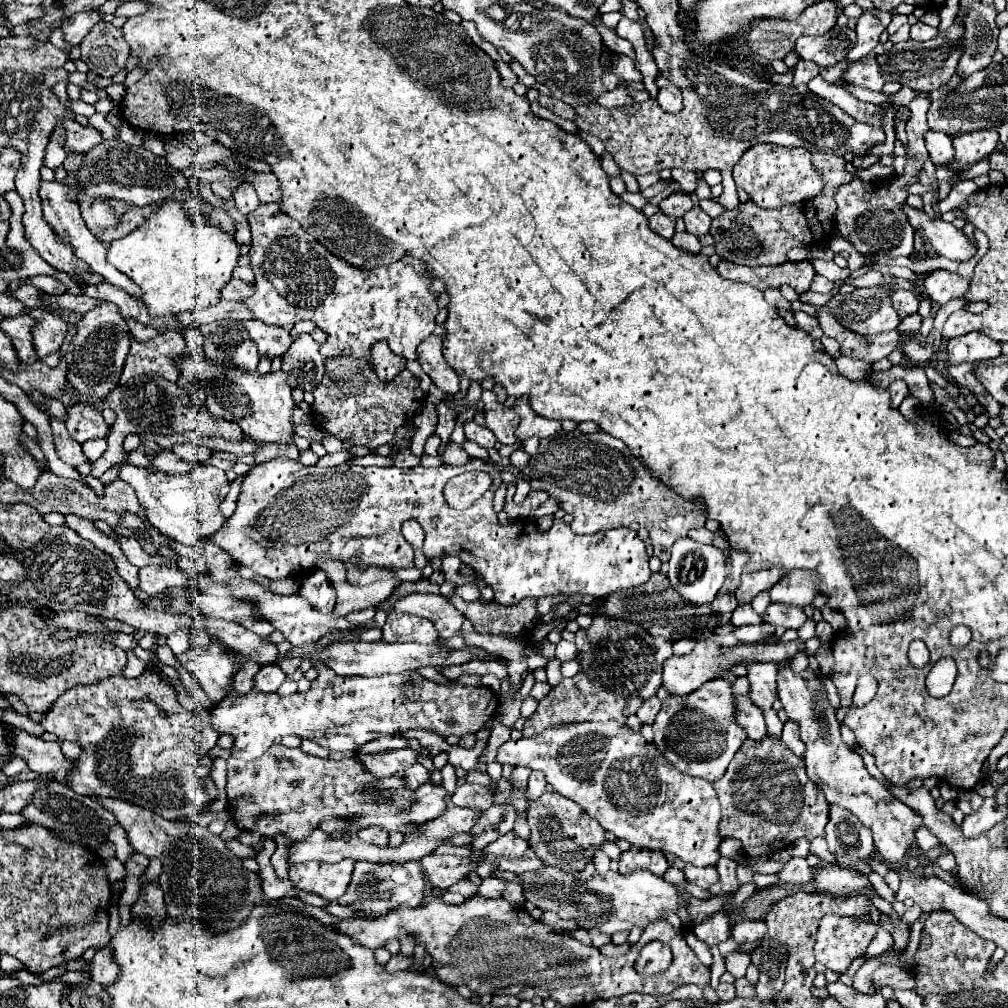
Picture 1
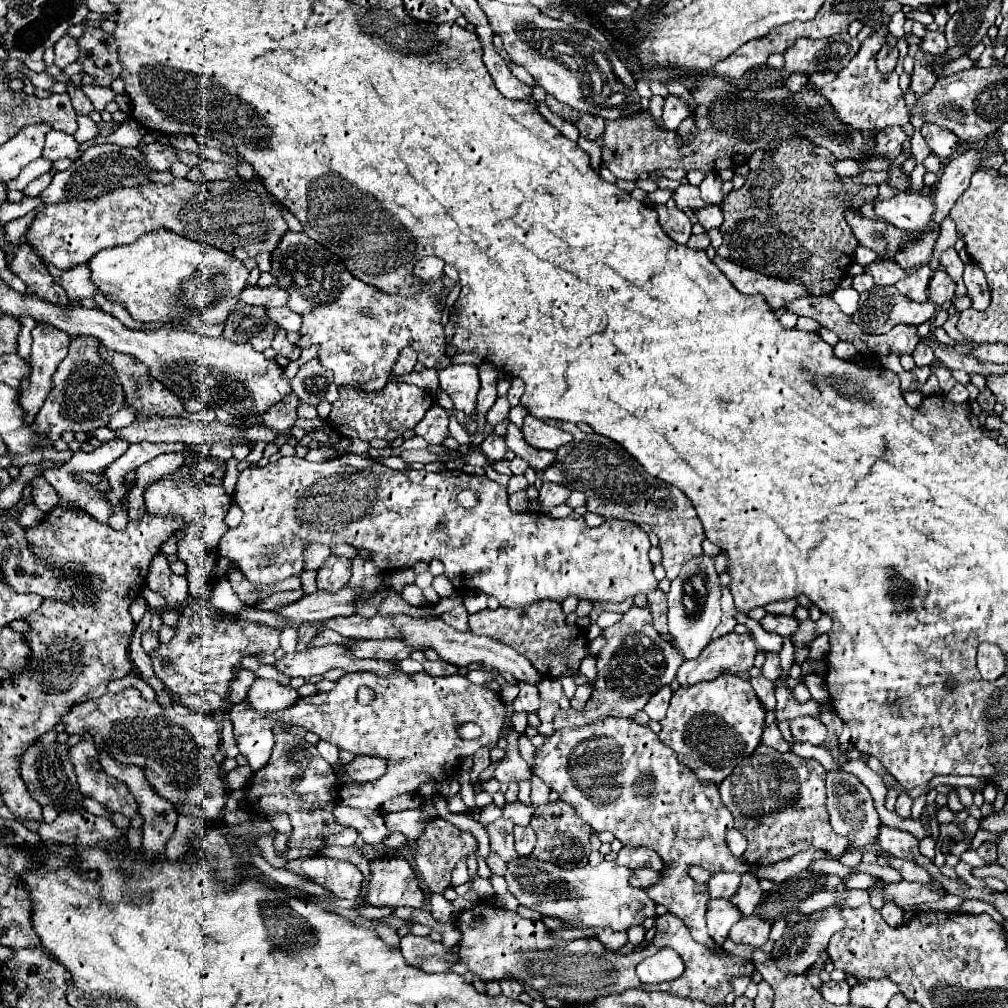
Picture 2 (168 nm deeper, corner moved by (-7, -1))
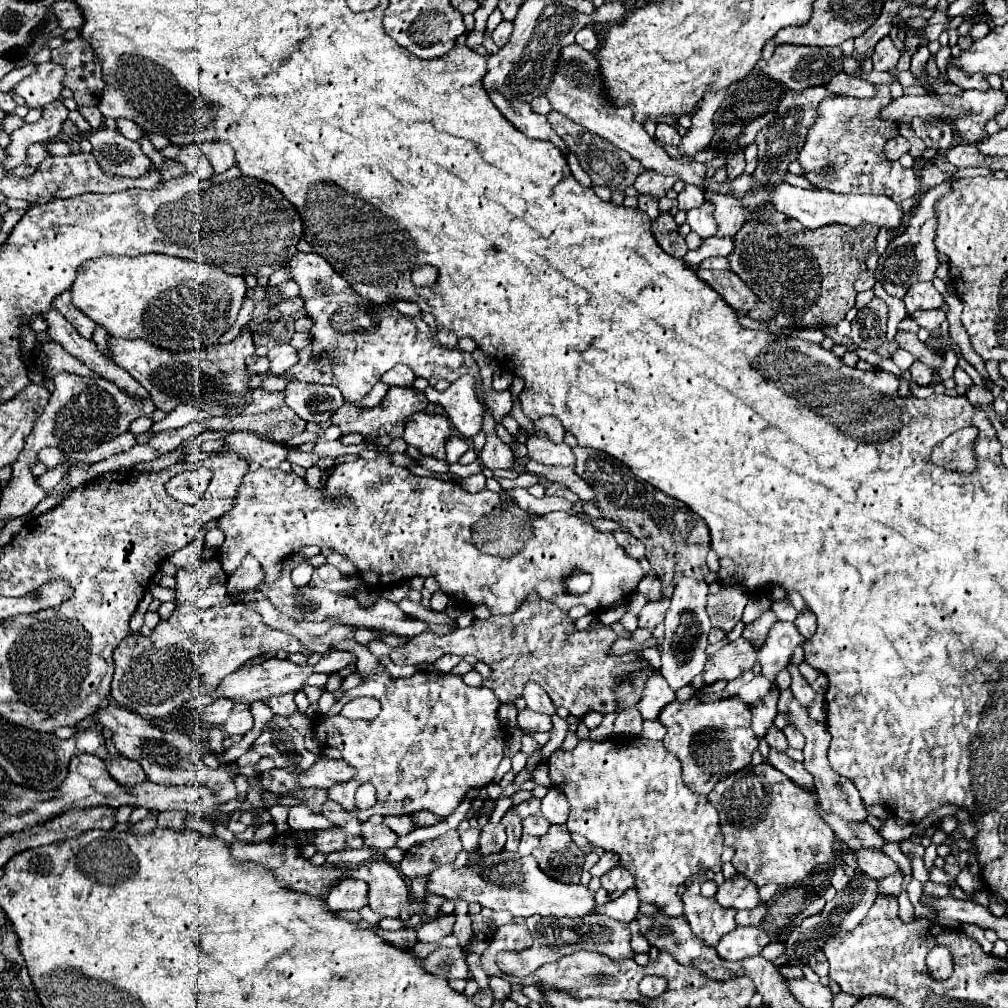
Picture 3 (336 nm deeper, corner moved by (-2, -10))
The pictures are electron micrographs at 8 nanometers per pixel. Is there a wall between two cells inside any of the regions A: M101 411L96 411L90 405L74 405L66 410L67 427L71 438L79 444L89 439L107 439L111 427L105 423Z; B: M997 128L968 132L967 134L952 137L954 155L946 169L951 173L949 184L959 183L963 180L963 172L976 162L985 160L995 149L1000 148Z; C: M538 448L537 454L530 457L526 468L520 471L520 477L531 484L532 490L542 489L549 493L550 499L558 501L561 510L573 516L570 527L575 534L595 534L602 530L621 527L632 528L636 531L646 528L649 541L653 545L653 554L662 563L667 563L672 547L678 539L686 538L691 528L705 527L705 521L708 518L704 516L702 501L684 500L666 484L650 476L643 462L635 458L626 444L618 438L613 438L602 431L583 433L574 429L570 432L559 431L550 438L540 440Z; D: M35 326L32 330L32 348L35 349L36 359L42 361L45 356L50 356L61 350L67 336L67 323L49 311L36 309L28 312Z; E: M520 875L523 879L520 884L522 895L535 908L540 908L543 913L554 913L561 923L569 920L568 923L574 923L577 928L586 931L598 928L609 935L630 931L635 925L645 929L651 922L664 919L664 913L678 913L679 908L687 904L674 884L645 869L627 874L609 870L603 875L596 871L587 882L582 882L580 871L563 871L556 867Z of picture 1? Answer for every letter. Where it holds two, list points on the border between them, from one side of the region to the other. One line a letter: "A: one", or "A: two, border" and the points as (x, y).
A: one
B: one
C: one
D: one
E: one

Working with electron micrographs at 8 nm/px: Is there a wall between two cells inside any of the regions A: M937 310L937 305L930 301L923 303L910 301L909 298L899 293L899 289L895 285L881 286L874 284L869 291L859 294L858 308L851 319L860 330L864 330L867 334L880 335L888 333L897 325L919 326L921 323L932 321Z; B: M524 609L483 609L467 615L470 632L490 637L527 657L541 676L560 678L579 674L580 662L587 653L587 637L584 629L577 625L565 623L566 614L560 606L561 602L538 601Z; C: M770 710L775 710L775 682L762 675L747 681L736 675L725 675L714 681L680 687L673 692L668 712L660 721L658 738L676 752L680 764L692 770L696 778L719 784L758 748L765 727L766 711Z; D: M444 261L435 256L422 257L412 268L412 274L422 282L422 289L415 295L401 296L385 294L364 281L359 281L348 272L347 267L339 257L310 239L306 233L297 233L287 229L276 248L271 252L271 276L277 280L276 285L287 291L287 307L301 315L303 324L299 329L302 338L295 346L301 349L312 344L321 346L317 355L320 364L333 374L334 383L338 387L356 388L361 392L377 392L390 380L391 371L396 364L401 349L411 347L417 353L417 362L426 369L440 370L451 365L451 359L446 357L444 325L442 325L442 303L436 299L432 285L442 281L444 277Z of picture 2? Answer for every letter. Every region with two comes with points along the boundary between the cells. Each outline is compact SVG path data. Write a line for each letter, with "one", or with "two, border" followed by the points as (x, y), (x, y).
A: one
B: one
C: two, border (749, 680), (755, 695), (766, 710)
D: one

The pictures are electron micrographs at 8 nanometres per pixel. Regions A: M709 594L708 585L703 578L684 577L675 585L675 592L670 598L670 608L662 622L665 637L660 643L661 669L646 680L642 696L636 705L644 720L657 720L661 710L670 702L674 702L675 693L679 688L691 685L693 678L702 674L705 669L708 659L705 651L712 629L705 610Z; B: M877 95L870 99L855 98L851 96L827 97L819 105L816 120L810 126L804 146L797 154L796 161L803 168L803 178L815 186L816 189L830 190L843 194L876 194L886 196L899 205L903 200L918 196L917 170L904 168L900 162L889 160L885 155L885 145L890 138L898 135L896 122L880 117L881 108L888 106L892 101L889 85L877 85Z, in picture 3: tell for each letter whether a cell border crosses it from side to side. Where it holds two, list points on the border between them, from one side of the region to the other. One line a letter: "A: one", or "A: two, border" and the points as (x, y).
A: two, border (658, 670), (666, 683), (675, 692)
B: one

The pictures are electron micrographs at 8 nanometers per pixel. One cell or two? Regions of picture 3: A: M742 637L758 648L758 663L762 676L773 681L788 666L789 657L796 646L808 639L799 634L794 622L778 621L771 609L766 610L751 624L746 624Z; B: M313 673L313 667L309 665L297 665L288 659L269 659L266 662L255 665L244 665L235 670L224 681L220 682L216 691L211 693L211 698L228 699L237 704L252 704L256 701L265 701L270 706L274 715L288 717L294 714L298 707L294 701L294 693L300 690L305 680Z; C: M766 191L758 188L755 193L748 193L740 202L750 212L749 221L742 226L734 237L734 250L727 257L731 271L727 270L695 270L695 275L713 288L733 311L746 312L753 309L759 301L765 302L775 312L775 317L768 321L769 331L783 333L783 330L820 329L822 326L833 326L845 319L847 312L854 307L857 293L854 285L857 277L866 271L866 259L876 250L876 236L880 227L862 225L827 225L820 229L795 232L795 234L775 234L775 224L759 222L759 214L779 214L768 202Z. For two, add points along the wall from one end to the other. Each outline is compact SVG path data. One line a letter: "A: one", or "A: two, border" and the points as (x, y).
A: two, border (777, 620), (766, 634), (766, 638), (759, 649)
B: two, border (293, 693), (270, 695), (264, 700)
C: two, border (731, 271), (746, 285), (760, 300)

